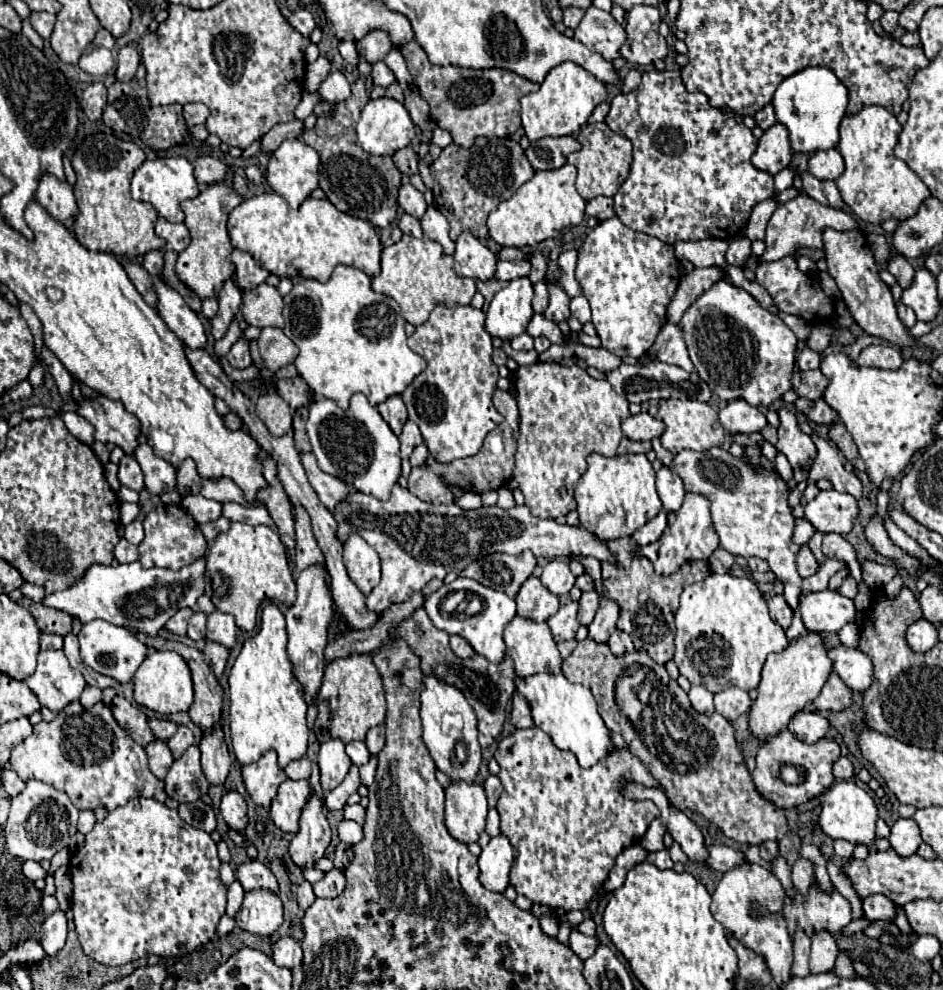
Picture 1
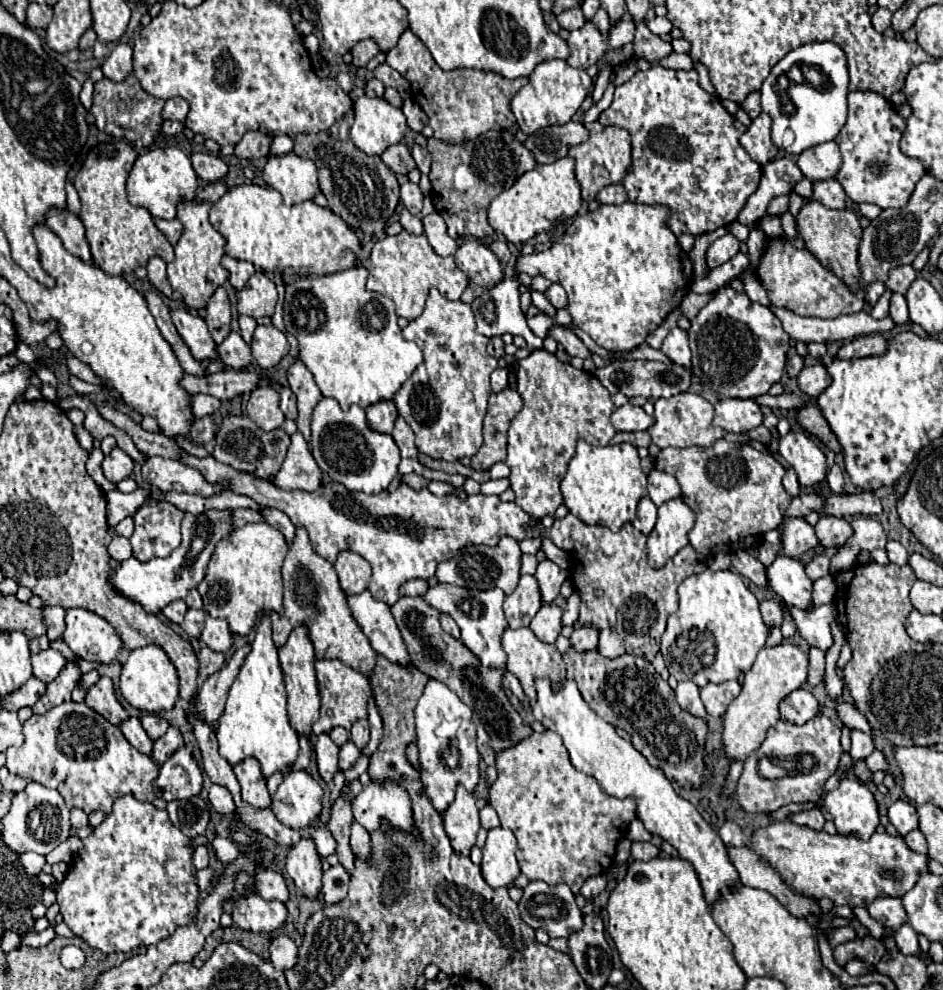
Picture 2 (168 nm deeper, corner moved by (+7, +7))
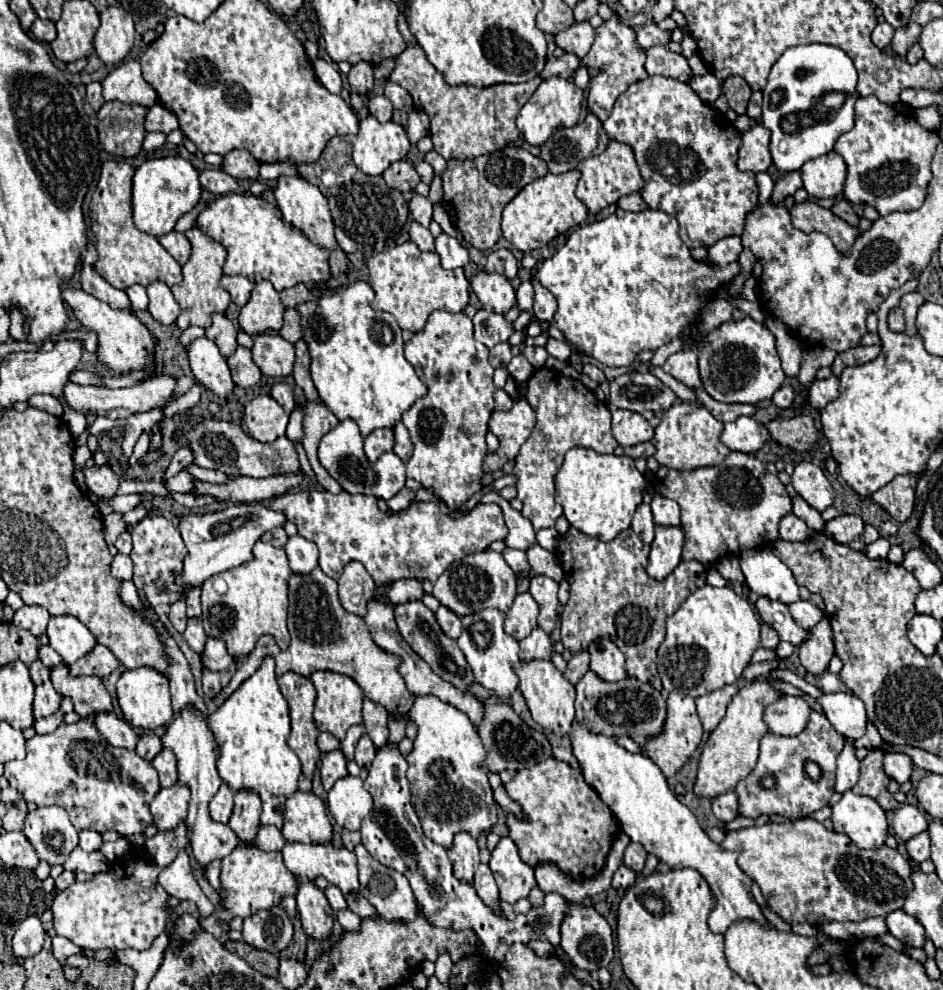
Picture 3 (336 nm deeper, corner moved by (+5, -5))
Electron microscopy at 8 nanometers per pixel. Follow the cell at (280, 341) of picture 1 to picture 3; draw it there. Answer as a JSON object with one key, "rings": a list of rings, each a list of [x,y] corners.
{"rings":[[[258,334],[254,336],[252,348],[254,362],[262,374],[272,378],[286,378],[292,374],[294,366],[294,344],[278,334]]]}

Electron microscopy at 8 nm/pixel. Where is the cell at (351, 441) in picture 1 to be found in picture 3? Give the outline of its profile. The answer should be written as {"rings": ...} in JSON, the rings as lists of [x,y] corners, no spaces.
{"rings":[[[344,420],[334,430],[330,430],[328,434],[322,436],[322,440],[318,444],[318,458],[320,458],[322,466],[332,474],[334,480],[338,480],[342,484],[342,488],[346,492],[350,492],[350,494],[368,494],[368,496],[388,500],[404,488],[406,466],[394,452],[386,452],[378,458],[378,462],[370,464],[364,456],[362,442],[364,440],[362,440],[354,420]]]}

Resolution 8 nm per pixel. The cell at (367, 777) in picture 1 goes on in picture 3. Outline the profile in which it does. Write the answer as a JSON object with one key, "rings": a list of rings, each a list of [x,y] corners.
{"rings":[[[366,698],[362,708],[362,718],[364,718],[364,728],[370,740],[376,746],[384,744],[388,740],[388,710]]]}

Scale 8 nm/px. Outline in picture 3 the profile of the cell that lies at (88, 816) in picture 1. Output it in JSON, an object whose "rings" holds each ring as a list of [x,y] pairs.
{"rings":[[[80,830],[80,848],[86,852],[96,852],[102,846],[102,836],[94,830]]]}

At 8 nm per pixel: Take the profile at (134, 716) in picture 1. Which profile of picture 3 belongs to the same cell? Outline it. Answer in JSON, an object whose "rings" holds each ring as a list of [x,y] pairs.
{"rings":[[[68,664],[50,668],[50,680],[58,694],[68,696],[80,716],[90,712],[112,712],[112,698],[98,676],[72,676]]]}

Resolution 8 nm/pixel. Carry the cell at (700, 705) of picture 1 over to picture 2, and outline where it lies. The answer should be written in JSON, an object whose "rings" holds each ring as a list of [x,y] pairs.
{"rings":[[[682,680],[682,682],[678,682],[678,686],[676,686],[674,692],[676,692],[678,704],[680,704],[684,710],[688,710],[690,714],[700,716],[700,718],[706,716],[706,708],[704,708],[704,704],[702,704],[702,700],[700,700],[700,688],[698,688],[692,680]]]}

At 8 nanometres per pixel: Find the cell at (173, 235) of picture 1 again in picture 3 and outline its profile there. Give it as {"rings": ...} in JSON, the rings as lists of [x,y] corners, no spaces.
{"rings":[[[168,232],[166,236],[158,238],[160,244],[170,252],[170,256],[180,264],[184,266],[190,258],[190,242],[186,238],[186,234],[180,234],[180,232]]]}

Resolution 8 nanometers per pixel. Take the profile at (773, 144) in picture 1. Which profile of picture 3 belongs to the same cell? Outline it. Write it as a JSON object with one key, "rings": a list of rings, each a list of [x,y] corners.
{"rings":[[[762,124],[742,134],[742,148],[738,154],[738,168],[748,172],[766,172],[772,166],[770,156],[770,130]]]}

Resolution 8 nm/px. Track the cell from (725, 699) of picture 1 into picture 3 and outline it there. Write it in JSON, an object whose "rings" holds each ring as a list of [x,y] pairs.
{"rings":[[[728,684],[720,690],[714,690],[714,692],[708,692],[700,698],[696,698],[696,708],[698,708],[698,716],[700,716],[704,732],[712,732],[718,726],[718,722],[726,714],[728,702],[732,700],[732,696],[736,692],[738,692],[738,686]]]}

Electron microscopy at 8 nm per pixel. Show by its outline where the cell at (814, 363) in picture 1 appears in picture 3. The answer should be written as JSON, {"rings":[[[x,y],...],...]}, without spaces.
{"rings":[[[782,386],[778,392],[774,392],[774,396],[772,396],[772,404],[776,406],[776,408],[788,408],[788,406],[792,406],[792,402],[794,402],[794,390],[790,388],[790,386]]]}

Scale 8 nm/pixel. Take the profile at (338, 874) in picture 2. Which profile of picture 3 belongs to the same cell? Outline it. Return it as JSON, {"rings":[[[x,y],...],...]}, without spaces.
{"rings":[[[340,910],[340,912],[336,912],[336,918],[338,918],[338,922],[342,924],[342,928],[348,930],[348,932],[358,932],[360,922],[362,922],[362,920],[360,920],[354,912],[350,912],[350,910]]]}

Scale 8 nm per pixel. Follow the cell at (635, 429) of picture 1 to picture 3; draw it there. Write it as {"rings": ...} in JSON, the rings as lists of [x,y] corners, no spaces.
{"rings":[[[610,408],[612,410],[612,436],[620,446],[634,446],[640,442],[648,442],[654,436],[654,428],[642,418],[638,412]]]}

